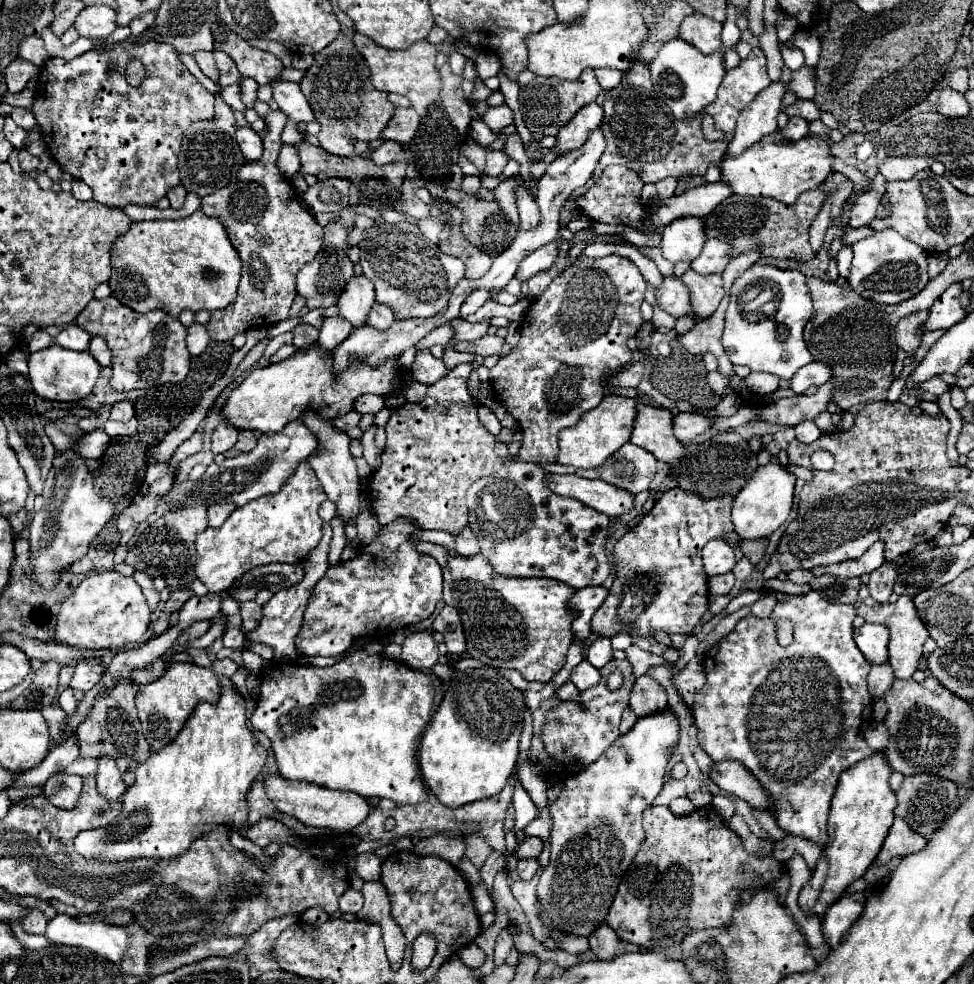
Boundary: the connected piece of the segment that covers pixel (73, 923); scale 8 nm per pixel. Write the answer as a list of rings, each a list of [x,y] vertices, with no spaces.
[[[56,914],[48,920],[44,936],[56,944],[88,948],[102,954],[110,962],[120,962],[130,942],[122,926],[112,926],[106,922],[80,922],[68,914]]]

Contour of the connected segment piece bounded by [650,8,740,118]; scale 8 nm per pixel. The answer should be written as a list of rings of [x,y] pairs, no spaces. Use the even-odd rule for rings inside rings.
[[[728,8],[728,20],[720,34],[722,46],[720,46],[720,50],[716,50],[716,54],[700,54],[700,50],[696,50],[694,46],[688,46],[682,38],[674,38],[674,40],[666,42],[660,48],[658,56],[652,60],[650,70],[652,70],[654,90],[672,108],[676,118],[694,116],[716,100],[716,90],[722,84],[722,78],[726,74],[724,54],[726,54],[726,50],[730,50],[732,46],[736,46],[740,42],[740,30],[736,26],[738,16],[740,14],[736,8]]]

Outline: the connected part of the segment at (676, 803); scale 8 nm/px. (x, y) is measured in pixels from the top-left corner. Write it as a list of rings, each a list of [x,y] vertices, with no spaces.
[[[676,798],[676,800],[672,800],[670,810],[672,810],[674,814],[688,814],[688,812],[694,810],[694,804],[692,804],[688,798]]]

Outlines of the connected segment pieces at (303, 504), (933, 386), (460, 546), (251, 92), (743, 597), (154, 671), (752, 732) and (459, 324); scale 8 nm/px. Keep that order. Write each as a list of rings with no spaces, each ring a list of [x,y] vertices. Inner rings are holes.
[[[302,462],[276,494],[266,494],[256,502],[236,508],[220,528],[206,528],[196,536],[196,564],[194,572],[210,592],[224,592],[246,570],[270,564],[302,562],[322,538],[322,518],[318,516],[320,504],[326,494],[310,468]]]
[[[936,376],[936,378],[930,378],[928,382],[924,382],[924,386],[920,386],[920,388],[922,388],[924,392],[930,392],[930,394],[934,394],[934,396],[940,396],[940,394],[946,392],[950,386]]]
[[[466,526],[462,530],[462,534],[456,536],[456,550],[462,556],[472,556],[472,554],[478,554],[480,552],[478,550],[478,540],[476,540],[476,536],[474,536],[474,532],[472,532],[470,526]]]
[[[242,78],[240,84],[242,84],[242,100],[248,108],[252,108],[257,100],[258,84],[252,78]]]
[[[747,591],[733,598],[725,608],[726,615],[732,614],[743,606],[751,606],[762,596],[772,595],[772,593],[758,593],[757,591]]]
[[[154,660],[154,662],[152,662],[152,664],[148,664],[144,670],[136,670],[136,672],[132,674],[132,680],[142,682],[142,684],[150,684],[150,682],[158,680],[162,672],[164,672],[162,662],[160,662],[160,660]]]
[[[810,590],[806,594],[800,596],[786,596],[784,600],[778,600],[772,616],[770,618],[756,618],[756,616],[746,616],[736,624],[736,630],[730,632],[728,636],[724,636],[718,644],[716,644],[716,654],[710,658],[714,660],[714,664],[710,664],[710,668],[706,668],[706,684],[702,686],[702,690],[696,692],[694,696],[694,706],[692,706],[692,716],[694,716],[694,724],[698,728],[698,742],[700,748],[714,760],[714,762],[722,762],[722,760],[738,760],[742,762],[756,778],[760,778],[760,784],[764,786],[764,790],[768,790],[774,798],[776,798],[776,808],[774,808],[774,818],[778,822],[778,826],[794,836],[812,840],[820,846],[826,844],[828,834],[826,834],[826,820],[828,820],[828,810],[830,810],[830,800],[834,796],[838,778],[844,770],[848,770],[850,766],[854,766],[858,760],[864,760],[868,756],[872,756],[872,748],[868,746],[864,732],[868,730],[870,722],[872,722],[872,696],[866,688],[866,676],[870,672],[870,664],[868,660],[860,654],[852,632],[854,632],[854,622],[856,618],[856,610],[854,606],[848,604],[830,604],[826,602],[820,594],[816,594],[816,590]],[[776,618],[788,618],[794,622],[794,642],[786,648],[782,648],[776,640],[776,628],[774,628],[774,620]]]
[[[458,318],[458,320],[452,320],[450,324],[452,324],[454,332],[456,332],[450,344],[462,342],[462,340],[478,340],[478,338],[486,336],[486,332],[488,332],[488,328],[490,328],[490,320],[478,322],[478,324],[470,324],[470,322]]]

